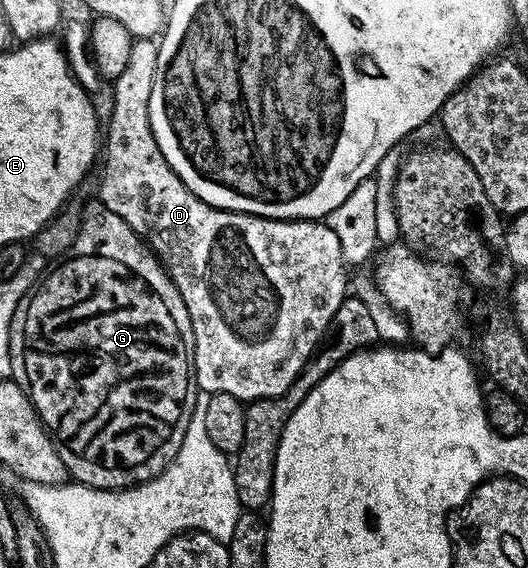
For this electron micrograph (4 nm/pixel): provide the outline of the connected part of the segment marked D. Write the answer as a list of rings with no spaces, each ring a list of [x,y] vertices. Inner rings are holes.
[[[138,38],[135,39],[132,50],[128,54],[128,66],[124,66],[124,74],[116,77],[112,83],[115,92],[115,105],[112,109],[111,124],[104,132],[104,156],[106,152],[106,161],[101,161],[103,178],[99,186],[98,196],[100,203],[108,210],[112,210],[112,214],[116,214],[120,218],[124,218],[124,222],[128,222],[128,226],[132,226],[132,230],[138,235],[141,240],[146,242],[147,248],[162,261],[162,267],[165,268],[167,274],[172,278],[172,282],[176,286],[176,290],[180,290],[180,298],[184,298],[184,306],[188,306],[188,314],[192,318],[192,334],[194,335],[194,382],[199,389],[206,394],[232,394],[238,400],[249,402],[251,400],[263,400],[264,398],[272,398],[284,394],[284,390],[288,390],[288,386],[292,386],[292,382],[300,374],[300,370],[304,366],[304,362],[313,354],[315,348],[318,347],[323,336],[326,335],[326,328],[332,322],[332,318],[336,314],[336,310],[340,310],[340,302],[345,300],[348,295],[348,284],[346,288],[346,273],[348,267],[344,260],[344,255],[341,253],[340,239],[336,238],[335,231],[331,230],[326,222],[322,220],[269,220],[263,216],[249,216],[243,212],[229,212],[223,208],[213,208],[208,206],[208,202],[204,202],[200,198],[196,198],[196,194],[192,194],[192,190],[188,190],[188,186],[184,186],[184,182],[180,182],[180,178],[172,170],[172,166],[168,166],[168,162],[164,158],[164,154],[160,154],[160,146],[156,146],[156,138],[152,134],[152,126],[148,118],[148,98],[152,98],[152,82],[156,82],[156,58],[158,57],[158,40],[154,38]]]

